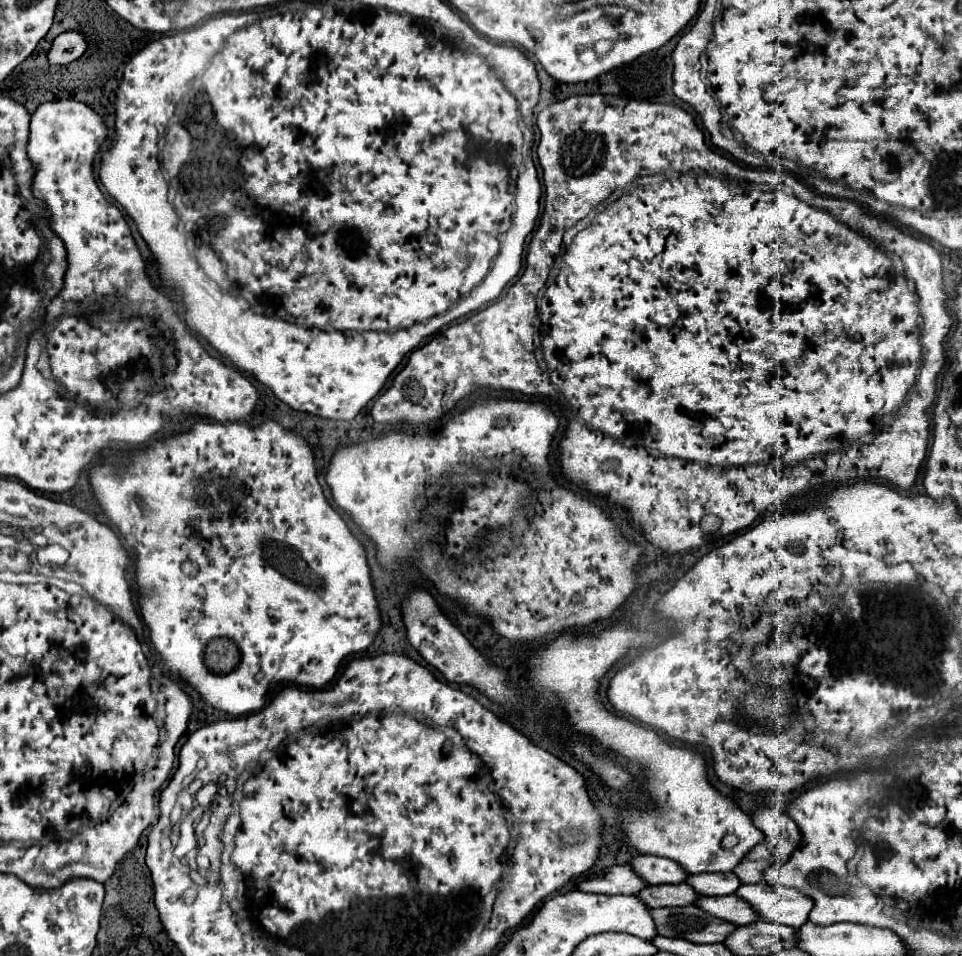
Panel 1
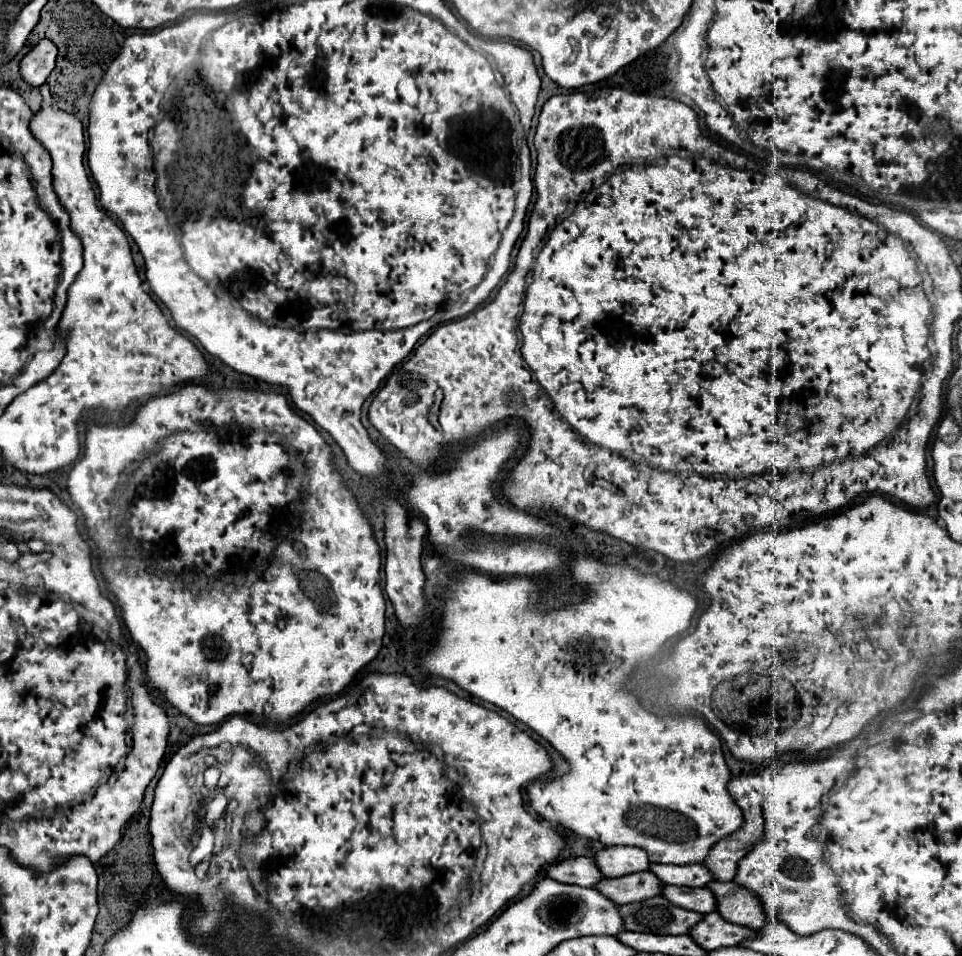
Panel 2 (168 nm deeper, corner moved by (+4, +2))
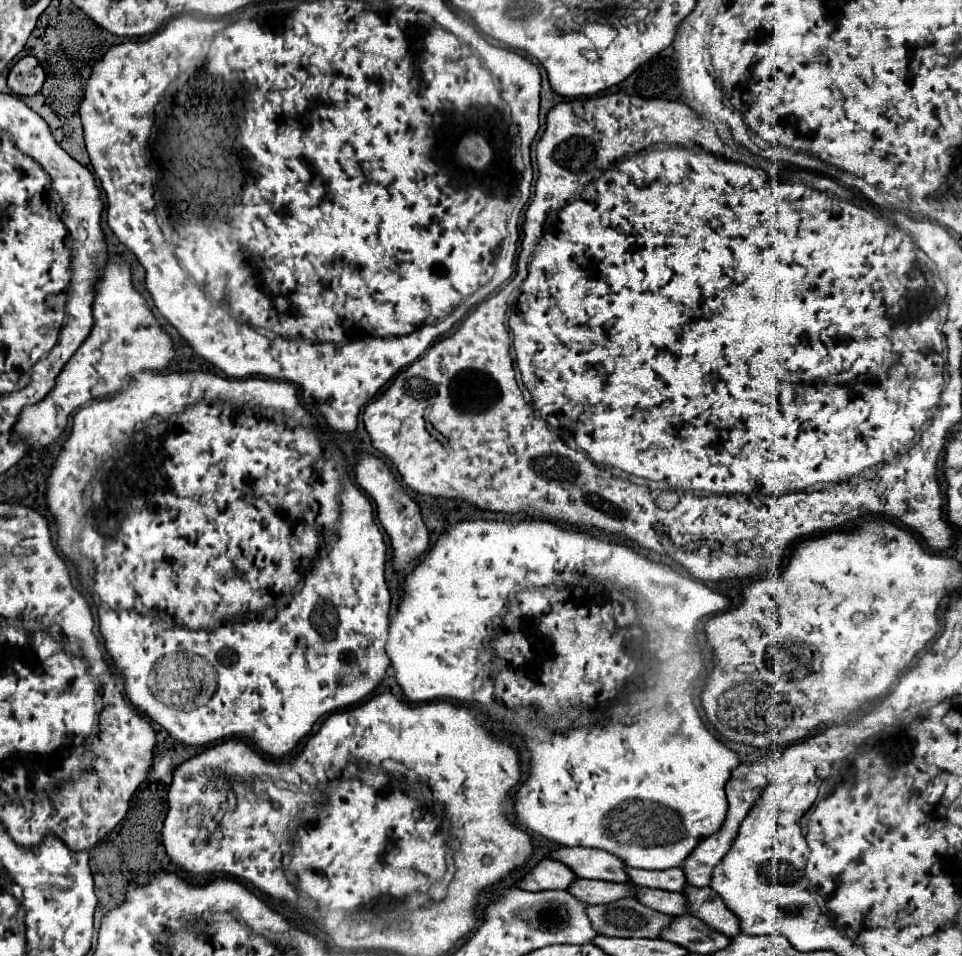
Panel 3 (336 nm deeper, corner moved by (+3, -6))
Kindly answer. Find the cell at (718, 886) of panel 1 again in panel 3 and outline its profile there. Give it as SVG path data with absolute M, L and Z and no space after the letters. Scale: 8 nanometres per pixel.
M626 868L630 874L630 882L636 886L646 888L660 888L668 892L684 892L686 888L686 874L682 868L668 868L668 870L638 870L638 868Z

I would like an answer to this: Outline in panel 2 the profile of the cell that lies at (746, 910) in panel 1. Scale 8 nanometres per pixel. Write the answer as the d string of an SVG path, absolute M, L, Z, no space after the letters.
M661 886L661 896L669 898L675 906L683 906L685 910L693 910L699 914L709 914L717 910L717 900L711 890L685 890L681 886Z

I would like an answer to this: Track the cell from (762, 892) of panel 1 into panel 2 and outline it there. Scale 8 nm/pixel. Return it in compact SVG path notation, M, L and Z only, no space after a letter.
M709 882L713 896L717 898L717 912L733 924L747 926L751 930L761 930L767 924L767 916L763 912L761 902L753 892L735 882Z

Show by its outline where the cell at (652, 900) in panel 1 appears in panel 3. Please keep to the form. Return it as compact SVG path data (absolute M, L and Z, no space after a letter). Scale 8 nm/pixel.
M578 878L574 886L570 886L572 894L586 904L610 904L622 898L636 898L636 888L626 884L602 882L602 880L584 880Z

